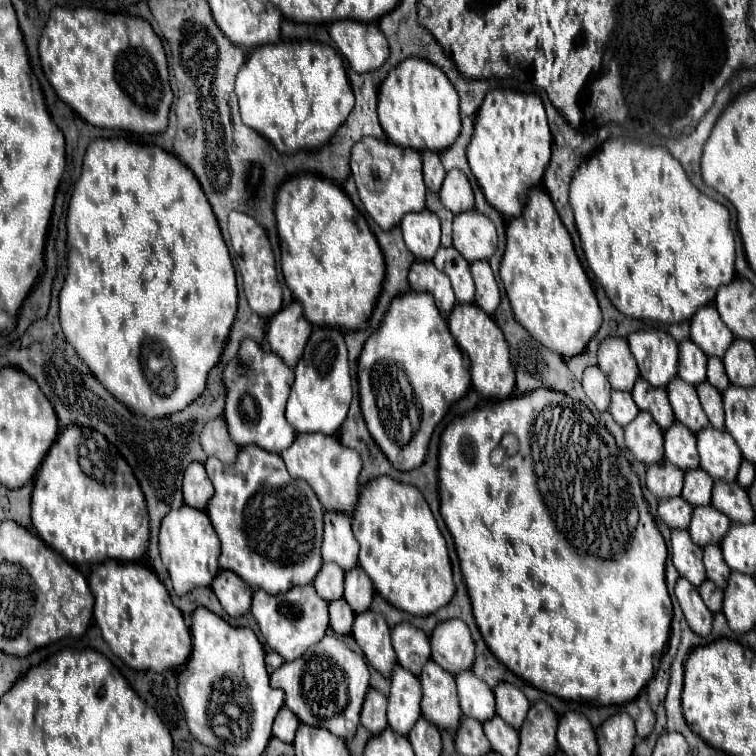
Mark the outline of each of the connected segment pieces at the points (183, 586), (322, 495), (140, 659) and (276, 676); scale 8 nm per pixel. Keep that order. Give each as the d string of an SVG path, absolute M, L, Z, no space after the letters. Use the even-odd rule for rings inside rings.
M183 505L179 511L171 511L171 515L167 515L167 519L161 523L159 551L177 595L185 595L197 587L209 587L219 573L217 559L221 547L205 511L191 509L187 505Z
M301 433L293 445L281 453L287 471L295 479L303 479L311 485L325 511L337 511L351 515L359 499L359 473L363 461L355 449L343 447L337 437L323 433Z
M115 561L101 563L89 575L89 589L95 597L95 611L93 611L95 623L99 625L101 635L107 641L109 649L119 659L123 659L125 665L129 665L135 671L151 669L155 673L163 673L167 669L179 669L189 661L193 647L191 631L185 625L181 611L173 605L169 591L149 567L141 563L115 563Z
M325 635L299 659L287 661L273 671L271 687L285 691L285 705L295 711L301 723L323 727L347 739L357 733L359 713L369 691L369 669L363 657L347 649L339 639Z

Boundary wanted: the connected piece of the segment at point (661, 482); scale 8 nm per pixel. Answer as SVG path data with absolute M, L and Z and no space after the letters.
M667 459L649 465L647 469L647 489L657 497L657 499L669 499L669 497L679 497L683 489L683 477L685 473L667 463Z

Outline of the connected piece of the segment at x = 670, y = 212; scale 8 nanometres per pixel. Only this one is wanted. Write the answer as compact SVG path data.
M609 139L579 167L569 195L585 259L611 303L623 315L659 323L689 321L699 307L715 299L719 285L733 281L735 241L729 229L729 211L703 195L667 149L629 139Z

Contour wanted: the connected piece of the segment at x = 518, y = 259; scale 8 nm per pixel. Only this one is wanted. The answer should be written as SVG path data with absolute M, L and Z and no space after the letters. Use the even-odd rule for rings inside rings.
M531 189L521 217L507 225L507 247L499 271L515 319L535 335L539 343L563 359L579 355L601 327L601 309L583 271L573 241L559 219L551 197L543 189Z

